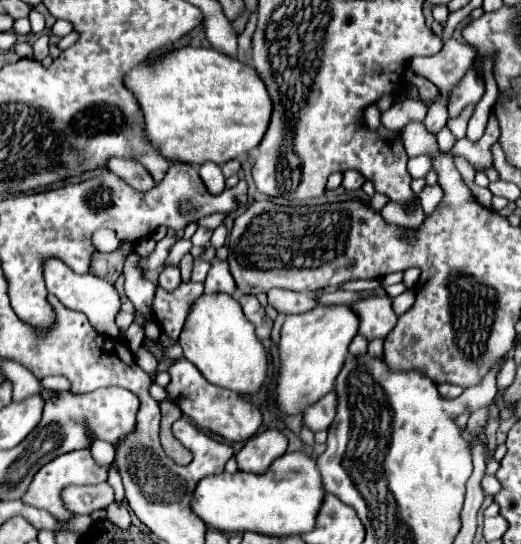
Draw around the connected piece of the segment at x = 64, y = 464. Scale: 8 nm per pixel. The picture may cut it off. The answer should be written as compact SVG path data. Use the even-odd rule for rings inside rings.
M88 448L68 452L68 454L60 456L60 458L54 458L52 462L48 462L46 466L42 466L42 468L36 472L36 476L32 478L26 494L22 496L22 502L28 504L28 506L34 506L34 508L40 508L40 510L48 510L48 512L52 512L54 516L60 516L60 520L66 520L66 518L70 518L70 514L68 514L68 512L64 514L64 506L62 506L62 502L60 502L60 492L62 492L62 488L68 486L68 484L80 484L80 486L82 486L82 484L100 484L100 482L106 482L108 470L110 470L110 466L98 464L98 462L92 458L92 454L90 454Z

